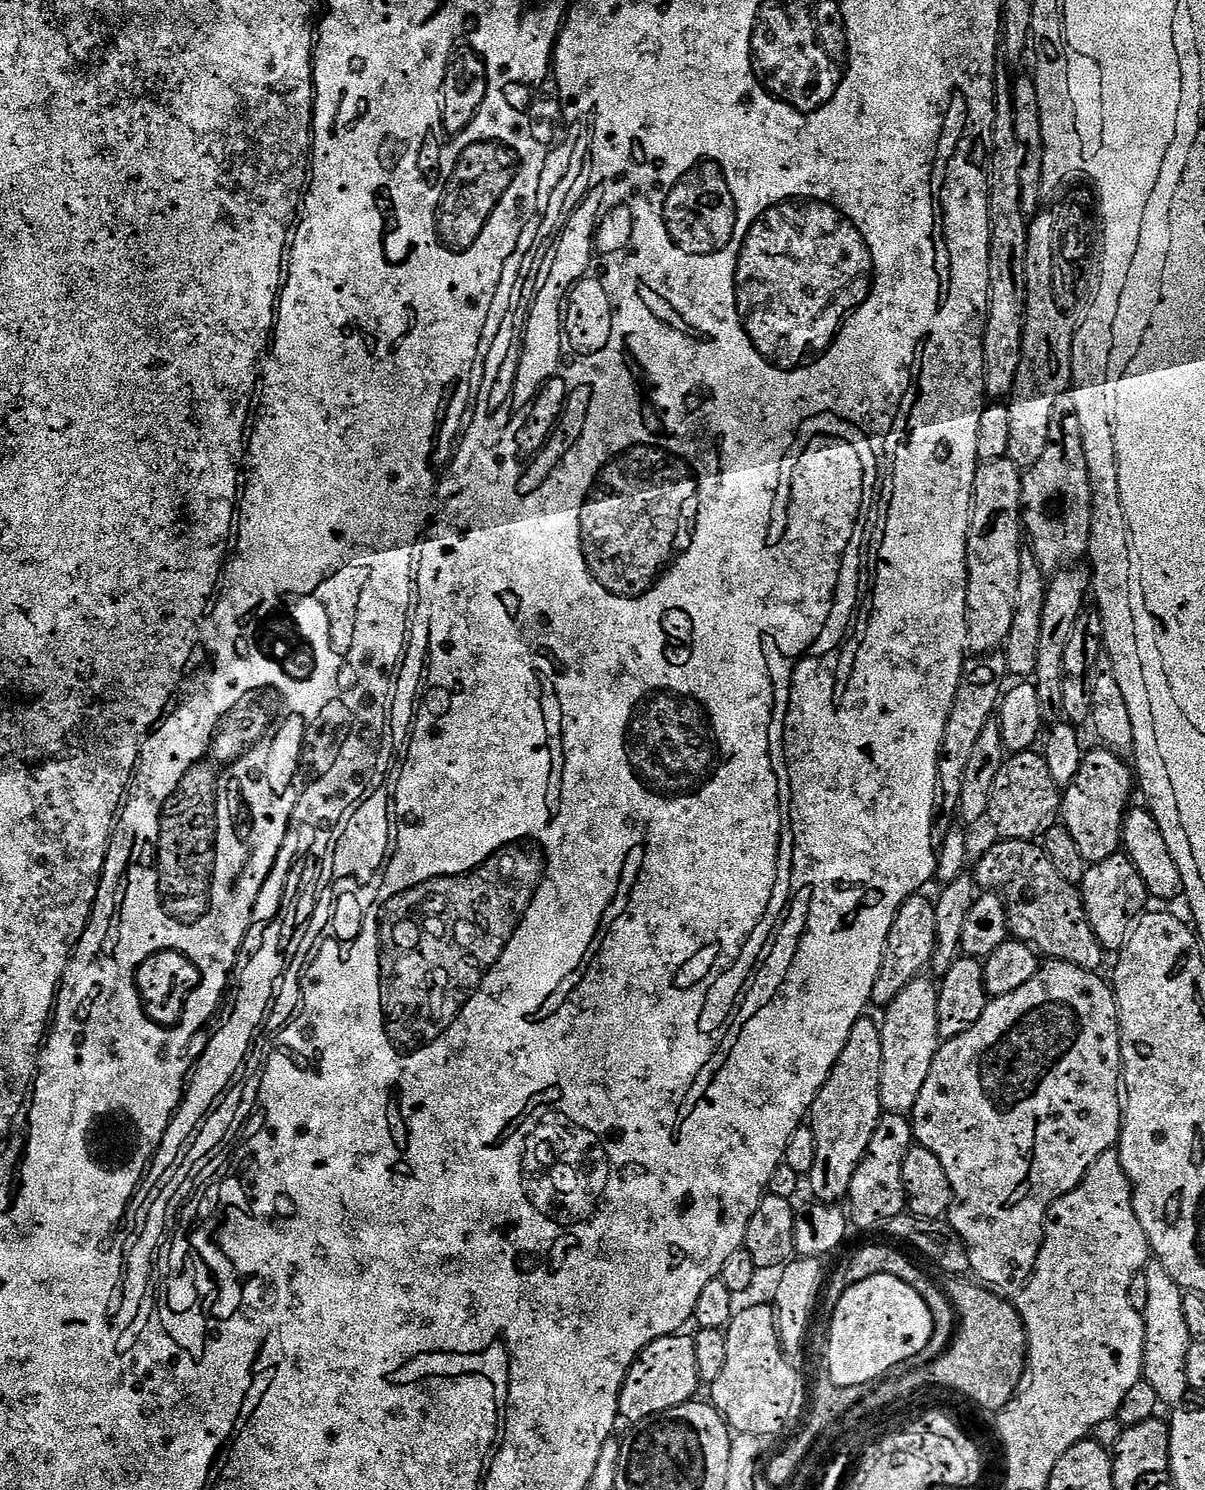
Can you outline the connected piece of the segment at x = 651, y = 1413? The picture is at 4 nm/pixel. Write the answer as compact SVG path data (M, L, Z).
M684 1335L663 1336L641 1352L620 1392L620 1416L623 1419L636 1420L639 1416L656 1418L697 1395L695 1392L700 1388L700 1356L696 1353L695 1342Z

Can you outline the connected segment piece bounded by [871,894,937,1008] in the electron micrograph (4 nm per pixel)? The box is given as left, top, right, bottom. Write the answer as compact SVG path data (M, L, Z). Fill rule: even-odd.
M914 894L899 910L895 918L893 935L888 939L888 951L885 952L884 970L876 979L872 991L871 1003L881 1008L887 1007L901 990L917 979L926 970L937 944L937 912L935 905Z

